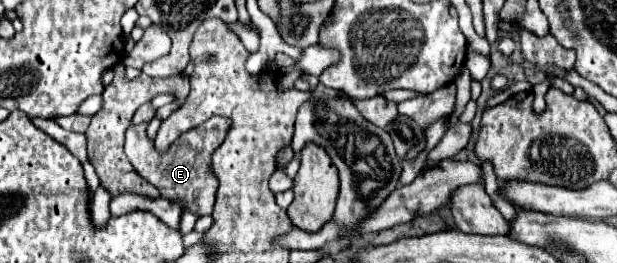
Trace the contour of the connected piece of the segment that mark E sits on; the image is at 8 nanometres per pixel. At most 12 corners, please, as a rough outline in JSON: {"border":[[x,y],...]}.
{"border":[[213,116],[166,153],[148,123],[126,131],[134,169],[186,211],[210,215],[218,179],[208,159],[232,121]]}

